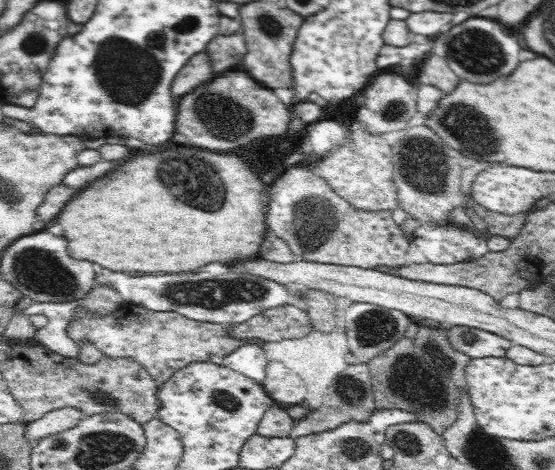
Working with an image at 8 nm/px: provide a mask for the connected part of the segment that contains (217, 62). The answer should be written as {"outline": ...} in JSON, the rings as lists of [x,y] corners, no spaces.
{"outline":[[[241,31],[228,36],[216,36],[204,51],[210,54],[212,70],[216,74],[231,70],[247,51],[244,33]]]}

